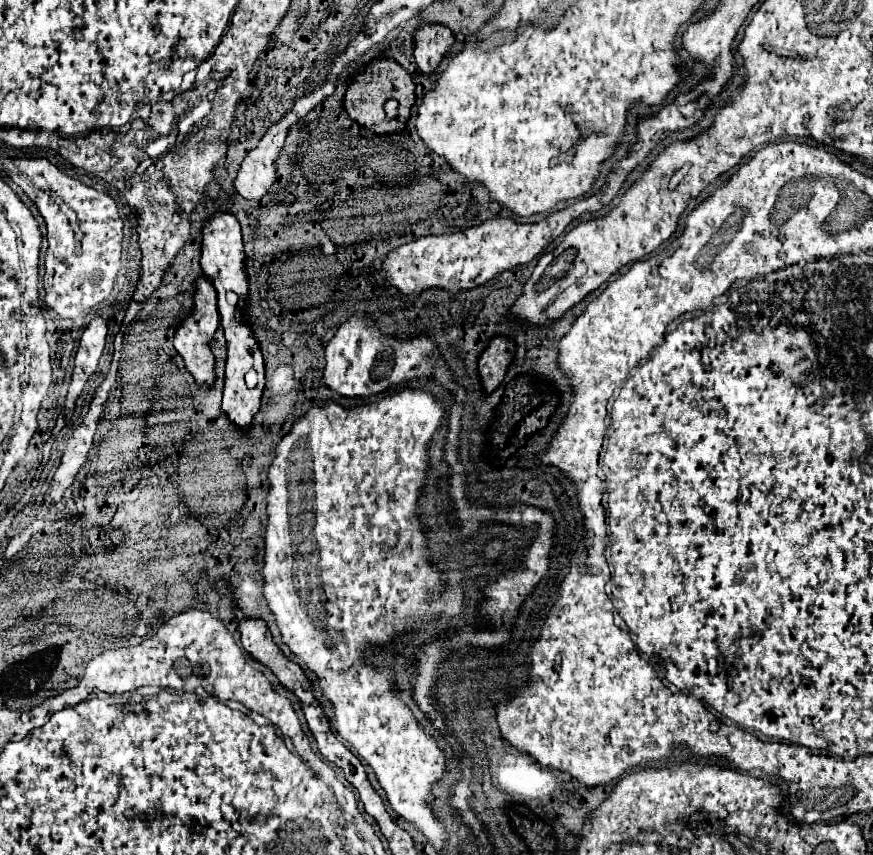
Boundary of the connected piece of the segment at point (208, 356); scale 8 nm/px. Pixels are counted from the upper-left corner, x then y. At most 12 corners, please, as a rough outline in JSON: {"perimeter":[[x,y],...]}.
{"perimeter":[[197,280],[193,314],[175,348],[201,386],[215,384],[215,288]]}

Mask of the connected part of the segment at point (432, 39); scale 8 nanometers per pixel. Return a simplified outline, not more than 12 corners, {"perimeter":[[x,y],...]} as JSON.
{"perimeter":[[439,24],[415,32],[415,62],[431,76],[455,46],[455,34]]}

